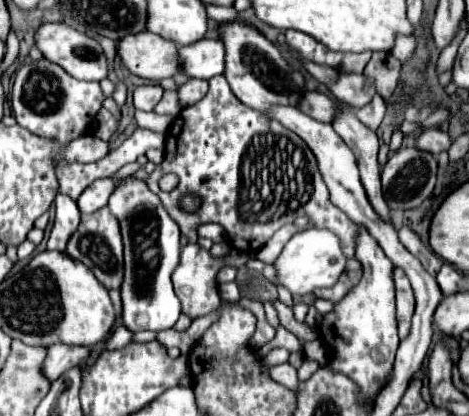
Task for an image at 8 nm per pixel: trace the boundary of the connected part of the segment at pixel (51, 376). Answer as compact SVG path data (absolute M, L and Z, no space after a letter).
M65 343L51 345L47 359L43 363L43 373L49 381L55 381L59 375L63 375L71 367L85 361L89 357L89 353L91 353L89 347L71 347Z

